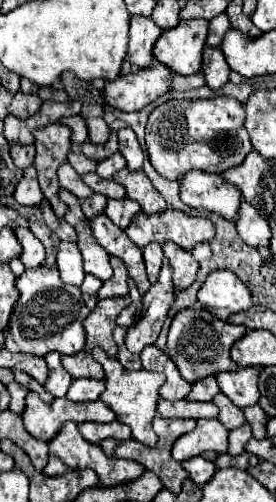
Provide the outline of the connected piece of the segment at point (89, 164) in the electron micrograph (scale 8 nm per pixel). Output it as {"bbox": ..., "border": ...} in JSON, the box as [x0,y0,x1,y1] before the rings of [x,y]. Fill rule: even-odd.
{"bbox":[69,151,97,175],"border":[[[73,151],[73,155],[69,157],[69,163],[71,163],[71,167],[73,167],[79,175],[93,173],[93,171],[95,171],[95,167],[97,167],[97,163],[95,163],[95,161],[91,161],[91,159],[87,159],[81,151]]]}

